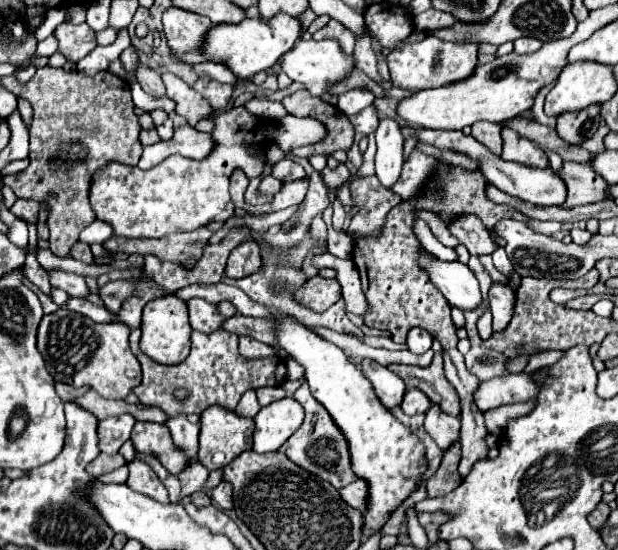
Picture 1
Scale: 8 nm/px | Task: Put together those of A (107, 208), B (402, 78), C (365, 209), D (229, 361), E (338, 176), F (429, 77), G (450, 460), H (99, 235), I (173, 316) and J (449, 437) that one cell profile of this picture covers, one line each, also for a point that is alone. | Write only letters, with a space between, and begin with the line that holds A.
A
B F
C
D
E
G
H
I
J

